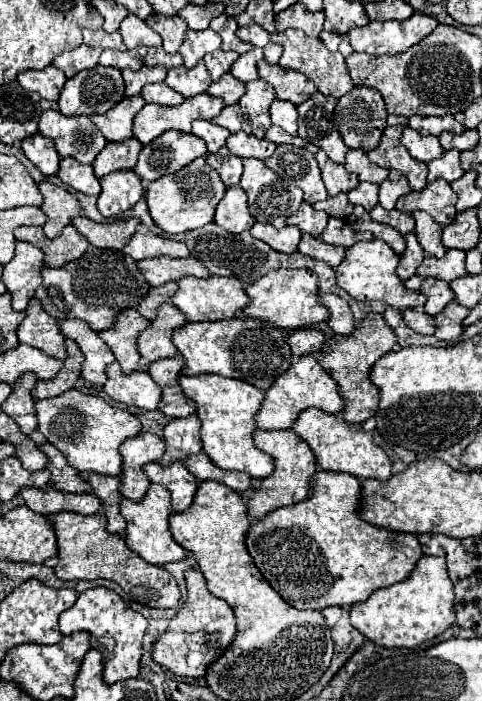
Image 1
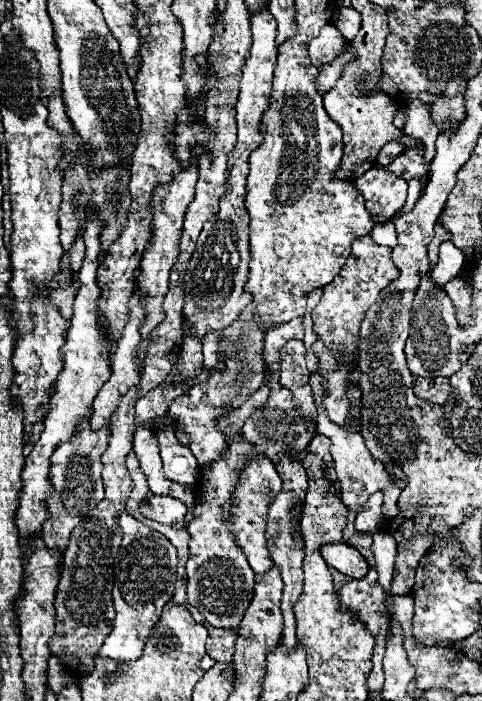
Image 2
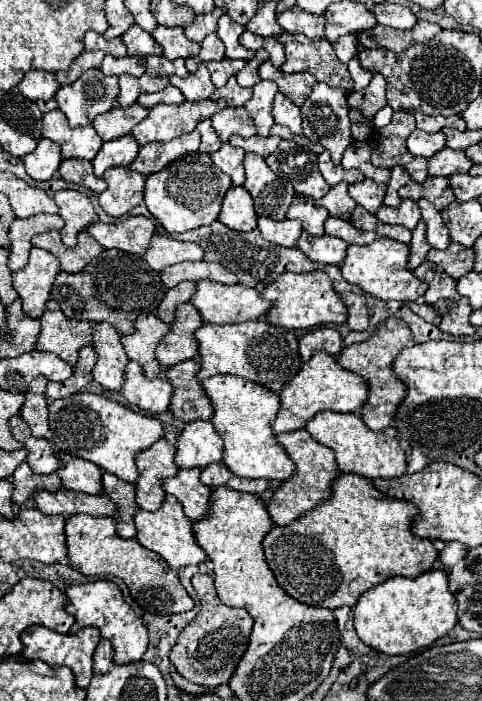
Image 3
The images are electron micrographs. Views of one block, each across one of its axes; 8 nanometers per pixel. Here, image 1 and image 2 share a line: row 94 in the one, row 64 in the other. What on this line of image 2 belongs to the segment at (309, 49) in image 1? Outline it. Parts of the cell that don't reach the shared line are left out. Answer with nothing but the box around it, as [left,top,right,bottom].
[318,50,354,94]

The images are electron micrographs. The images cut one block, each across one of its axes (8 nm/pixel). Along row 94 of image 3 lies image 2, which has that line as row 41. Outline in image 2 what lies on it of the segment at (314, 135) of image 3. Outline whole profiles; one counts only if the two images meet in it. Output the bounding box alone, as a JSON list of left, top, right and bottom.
[308,26,346,68]

